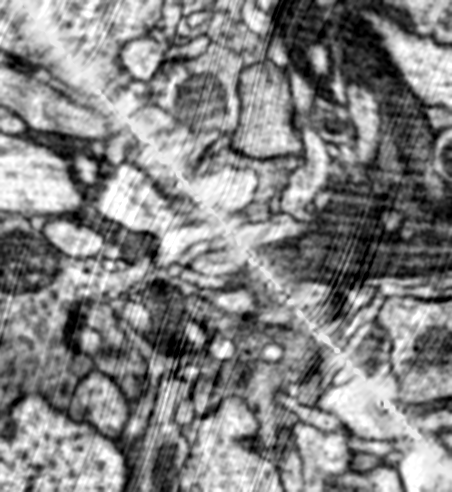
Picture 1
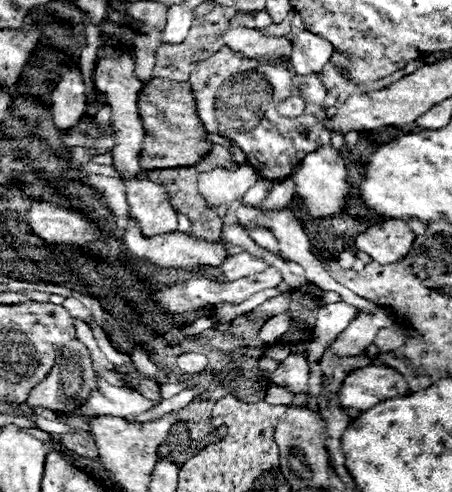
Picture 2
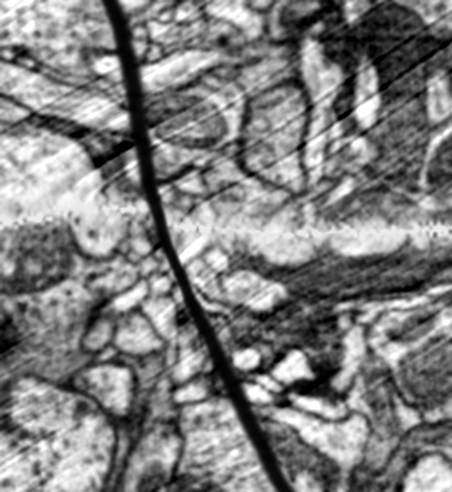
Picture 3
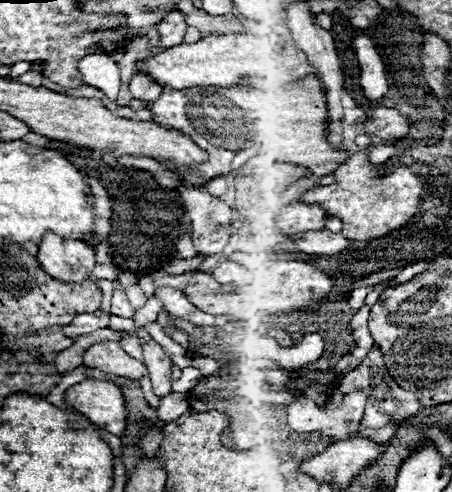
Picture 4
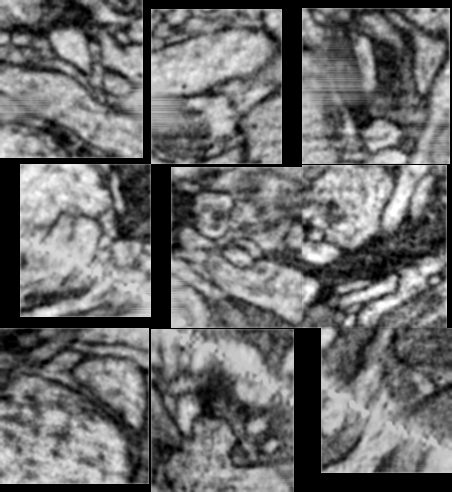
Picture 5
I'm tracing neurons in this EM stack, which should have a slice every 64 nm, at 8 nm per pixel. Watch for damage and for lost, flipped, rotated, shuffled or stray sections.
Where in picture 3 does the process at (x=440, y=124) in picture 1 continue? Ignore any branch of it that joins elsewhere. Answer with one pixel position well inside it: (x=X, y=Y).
(x=438, y=95)

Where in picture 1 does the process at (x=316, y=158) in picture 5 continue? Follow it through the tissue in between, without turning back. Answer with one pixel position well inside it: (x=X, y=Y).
(x=265, y=93)

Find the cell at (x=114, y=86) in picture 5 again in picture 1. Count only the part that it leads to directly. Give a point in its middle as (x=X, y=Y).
(x=143, y=56)

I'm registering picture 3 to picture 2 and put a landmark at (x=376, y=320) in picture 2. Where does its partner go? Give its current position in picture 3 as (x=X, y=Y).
(x=114, y=316)

